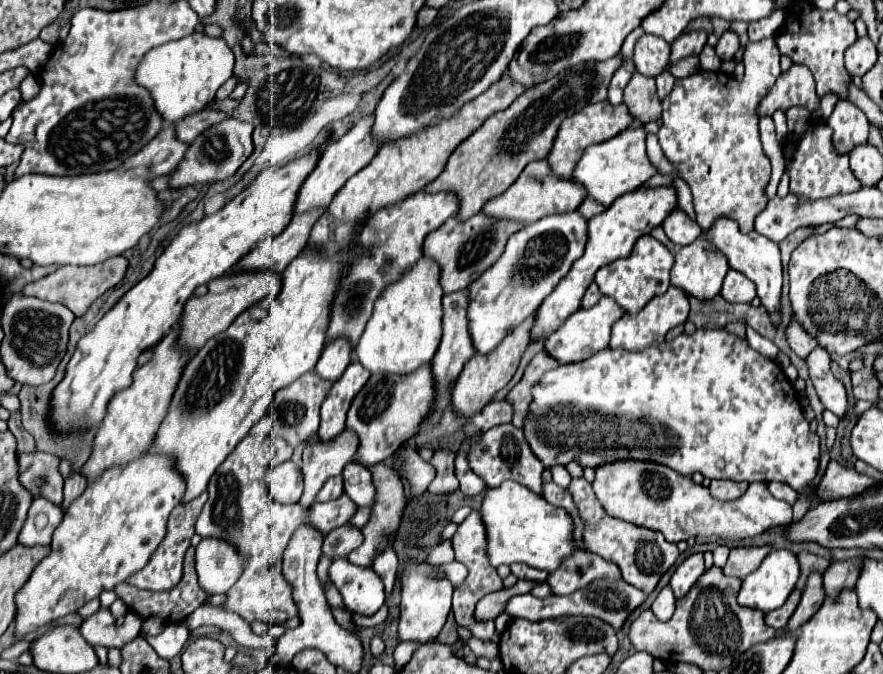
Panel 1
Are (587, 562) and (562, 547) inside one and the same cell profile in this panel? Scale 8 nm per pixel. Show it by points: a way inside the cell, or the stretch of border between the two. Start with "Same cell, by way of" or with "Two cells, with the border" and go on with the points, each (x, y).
Two cells, with the border (548, 574), (557, 572), (557, 569), (560, 569), (561, 565), (564, 564), (565, 559), (567, 559), (567, 557), (573, 556), (573, 553), (576, 550)

